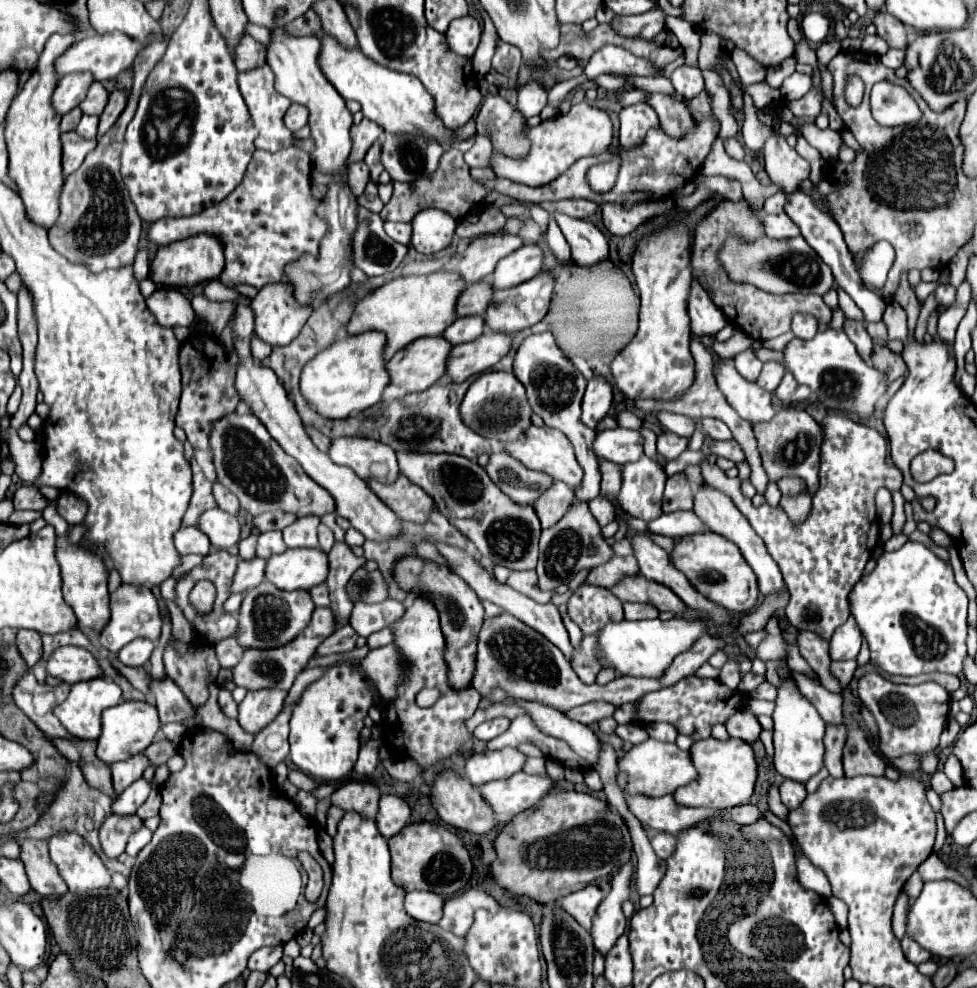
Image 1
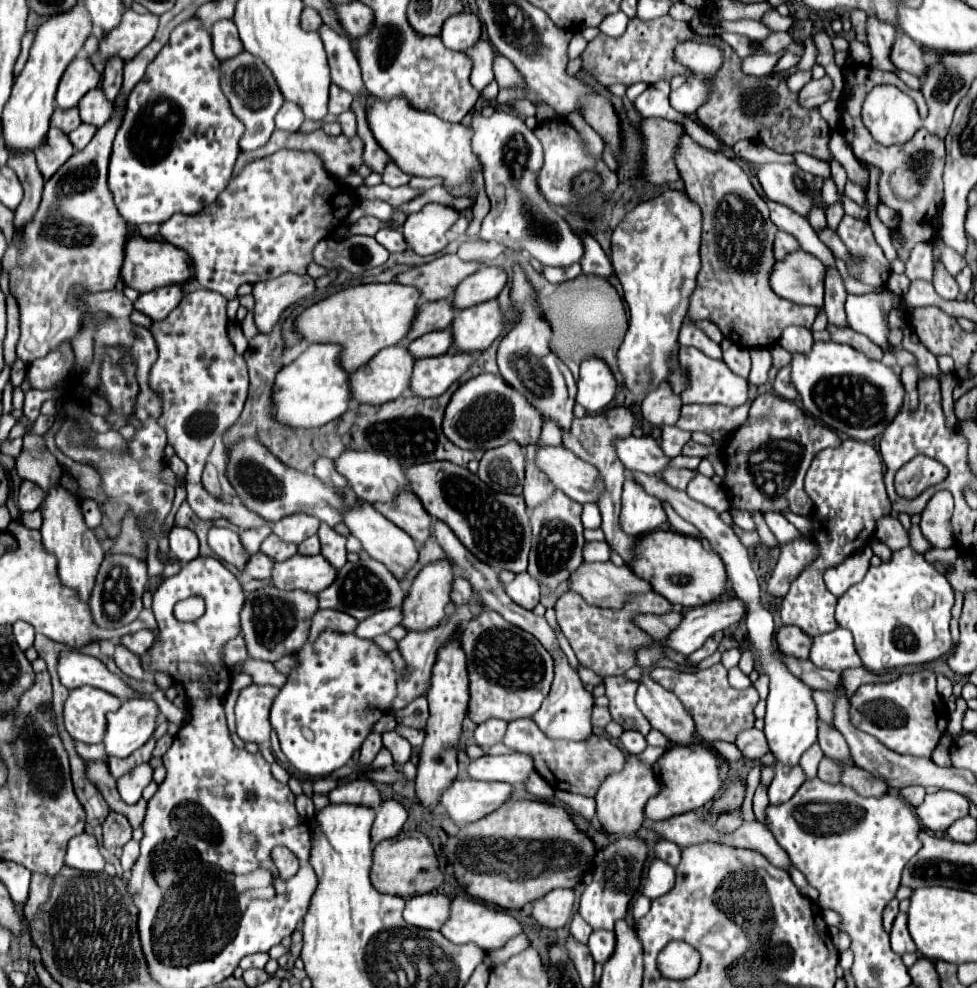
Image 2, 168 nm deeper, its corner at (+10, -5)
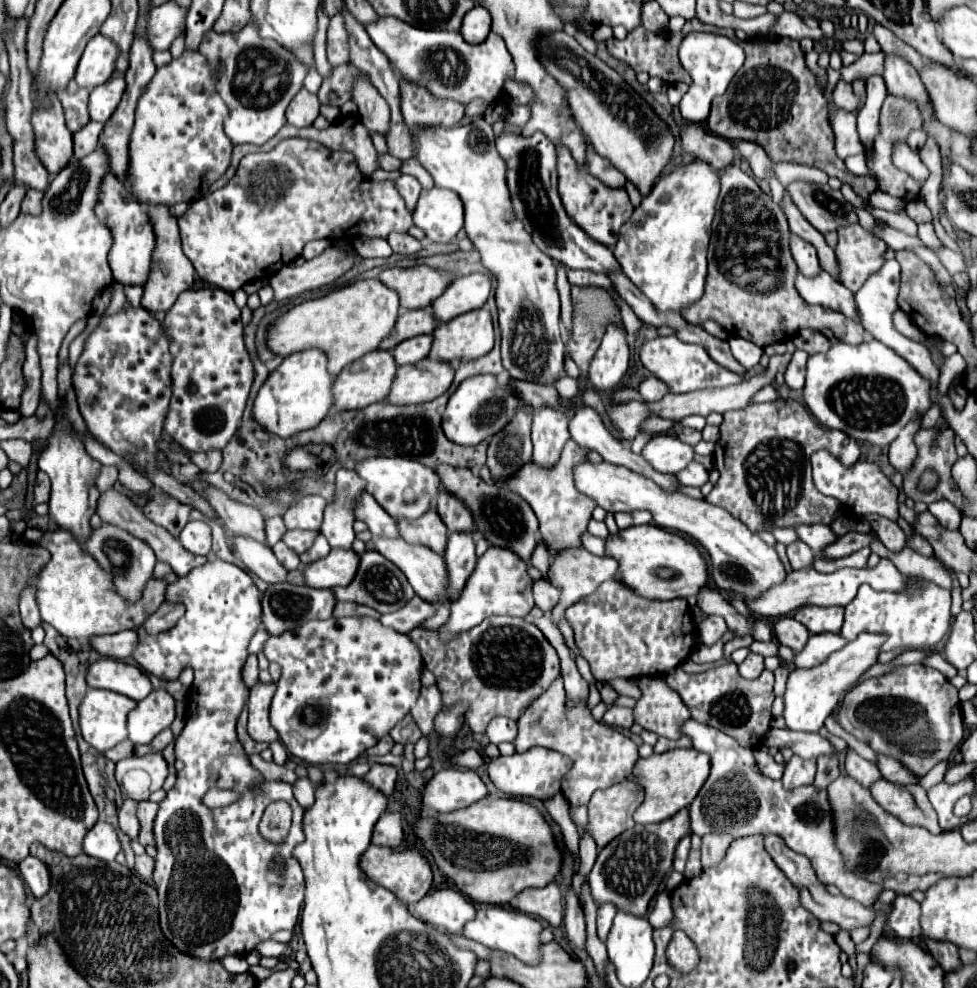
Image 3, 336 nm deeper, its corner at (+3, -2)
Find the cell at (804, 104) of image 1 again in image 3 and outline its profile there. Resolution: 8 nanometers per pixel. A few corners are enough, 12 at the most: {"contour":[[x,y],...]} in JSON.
{"contour":[[863,54],[841,68],[847,82],[883,74],[885,54]]}

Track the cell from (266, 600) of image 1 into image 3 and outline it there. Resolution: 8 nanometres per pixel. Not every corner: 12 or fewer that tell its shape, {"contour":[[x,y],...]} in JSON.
{"contour":[[273,584],[263,594],[271,636],[331,618],[331,588]]}

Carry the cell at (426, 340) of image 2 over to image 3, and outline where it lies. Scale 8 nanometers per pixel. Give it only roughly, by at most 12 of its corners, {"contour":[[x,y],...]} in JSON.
{"contour":[[413,336],[391,354],[397,366],[415,364],[431,350],[431,336]]}

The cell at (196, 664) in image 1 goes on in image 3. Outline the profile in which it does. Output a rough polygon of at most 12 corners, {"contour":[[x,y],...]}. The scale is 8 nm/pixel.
{"contour":[[67,530],[45,532],[41,618],[67,638],[143,624],[169,584],[137,602]]}

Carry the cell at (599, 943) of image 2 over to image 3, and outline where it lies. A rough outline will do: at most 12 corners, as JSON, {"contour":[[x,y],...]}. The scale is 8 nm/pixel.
{"contour":[[611,902],[597,908],[597,934],[607,940],[617,908]]}

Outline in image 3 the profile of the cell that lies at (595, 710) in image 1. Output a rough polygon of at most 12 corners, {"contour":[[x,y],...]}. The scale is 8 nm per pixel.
{"contour":[[613,706],[603,722],[609,726],[631,728],[633,708]]}

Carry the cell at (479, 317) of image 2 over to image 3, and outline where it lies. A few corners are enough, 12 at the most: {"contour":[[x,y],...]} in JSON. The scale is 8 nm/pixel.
{"contour":[[487,308],[439,324],[427,358],[477,360],[495,340]]}

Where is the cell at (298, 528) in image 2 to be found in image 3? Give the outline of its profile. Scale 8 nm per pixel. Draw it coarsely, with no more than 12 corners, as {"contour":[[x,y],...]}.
{"contour":[[299,498],[283,516],[287,530],[319,530],[325,498]]}

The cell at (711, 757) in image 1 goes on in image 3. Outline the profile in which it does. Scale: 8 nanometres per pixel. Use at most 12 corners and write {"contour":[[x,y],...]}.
{"contour":[[697,750],[639,758],[631,772],[645,798],[637,824],[689,806],[709,774]]}

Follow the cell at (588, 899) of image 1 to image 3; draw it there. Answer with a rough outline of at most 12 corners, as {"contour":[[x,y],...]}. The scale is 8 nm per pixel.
{"contour":[[555,882],[525,888],[511,900],[519,912],[559,926],[563,896]]}

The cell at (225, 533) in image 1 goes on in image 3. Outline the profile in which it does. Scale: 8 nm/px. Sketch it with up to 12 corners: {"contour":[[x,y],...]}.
{"contour":[[235,536],[237,556],[267,584],[287,580],[271,548]]}

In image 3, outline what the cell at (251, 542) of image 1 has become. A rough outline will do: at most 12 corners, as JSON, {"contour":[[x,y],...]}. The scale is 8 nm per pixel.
{"contour":[[269,518],[265,520],[267,542],[275,546],[283,534],[283,520]]}

